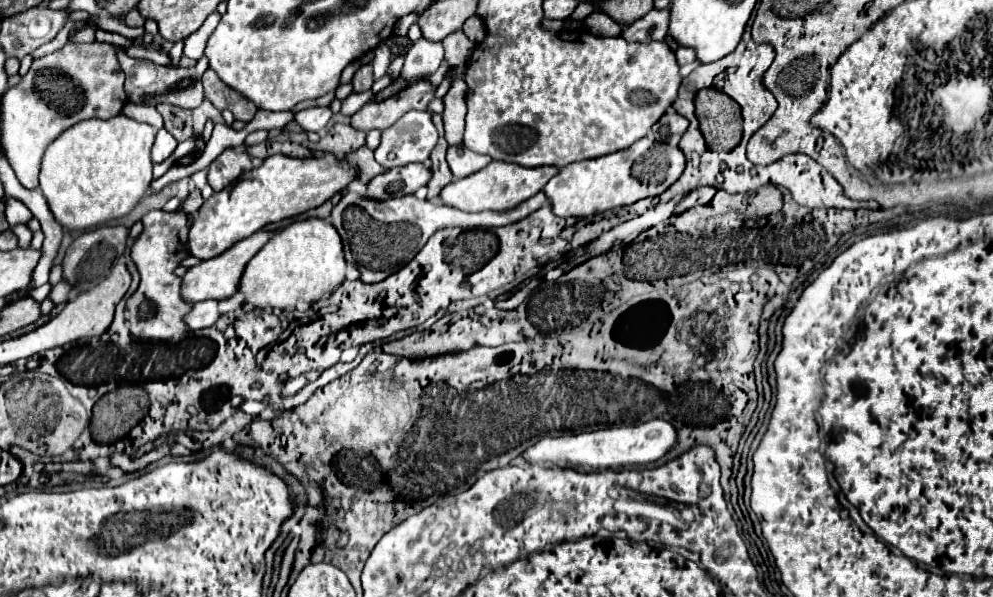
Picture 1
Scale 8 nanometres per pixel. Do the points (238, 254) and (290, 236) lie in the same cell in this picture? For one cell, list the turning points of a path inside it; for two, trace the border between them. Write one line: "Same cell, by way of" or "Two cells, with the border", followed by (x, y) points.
Two cells, with the border (238, 291), (241, 275), (245, 267), (250, 263), (253, 255), (256, 255), (257, 251), (260, 251), (269, 242), (269, 239), (273, 238), (274, 232)

